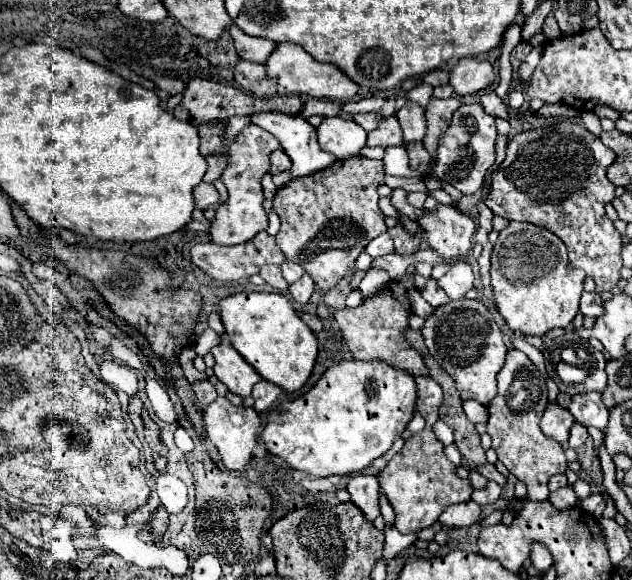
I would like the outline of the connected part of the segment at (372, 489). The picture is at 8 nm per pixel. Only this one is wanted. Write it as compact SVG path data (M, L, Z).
M353 475L347 481L351 501L363 511L367 521L375 521L379 515L379 483L375 475Z

